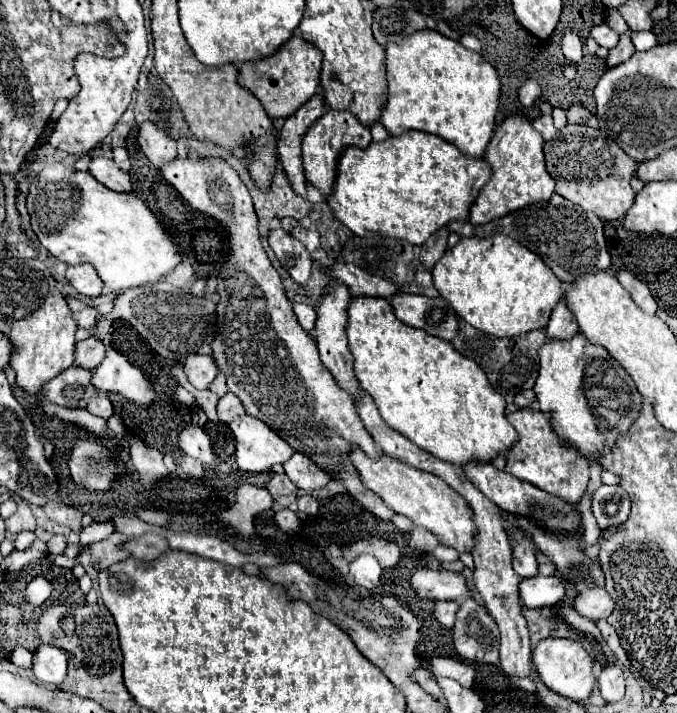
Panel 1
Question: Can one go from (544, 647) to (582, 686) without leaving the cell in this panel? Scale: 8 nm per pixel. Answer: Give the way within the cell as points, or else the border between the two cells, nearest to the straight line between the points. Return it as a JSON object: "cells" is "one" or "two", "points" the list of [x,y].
{"cells":"one","points":[[544,660],[567,684]]}

